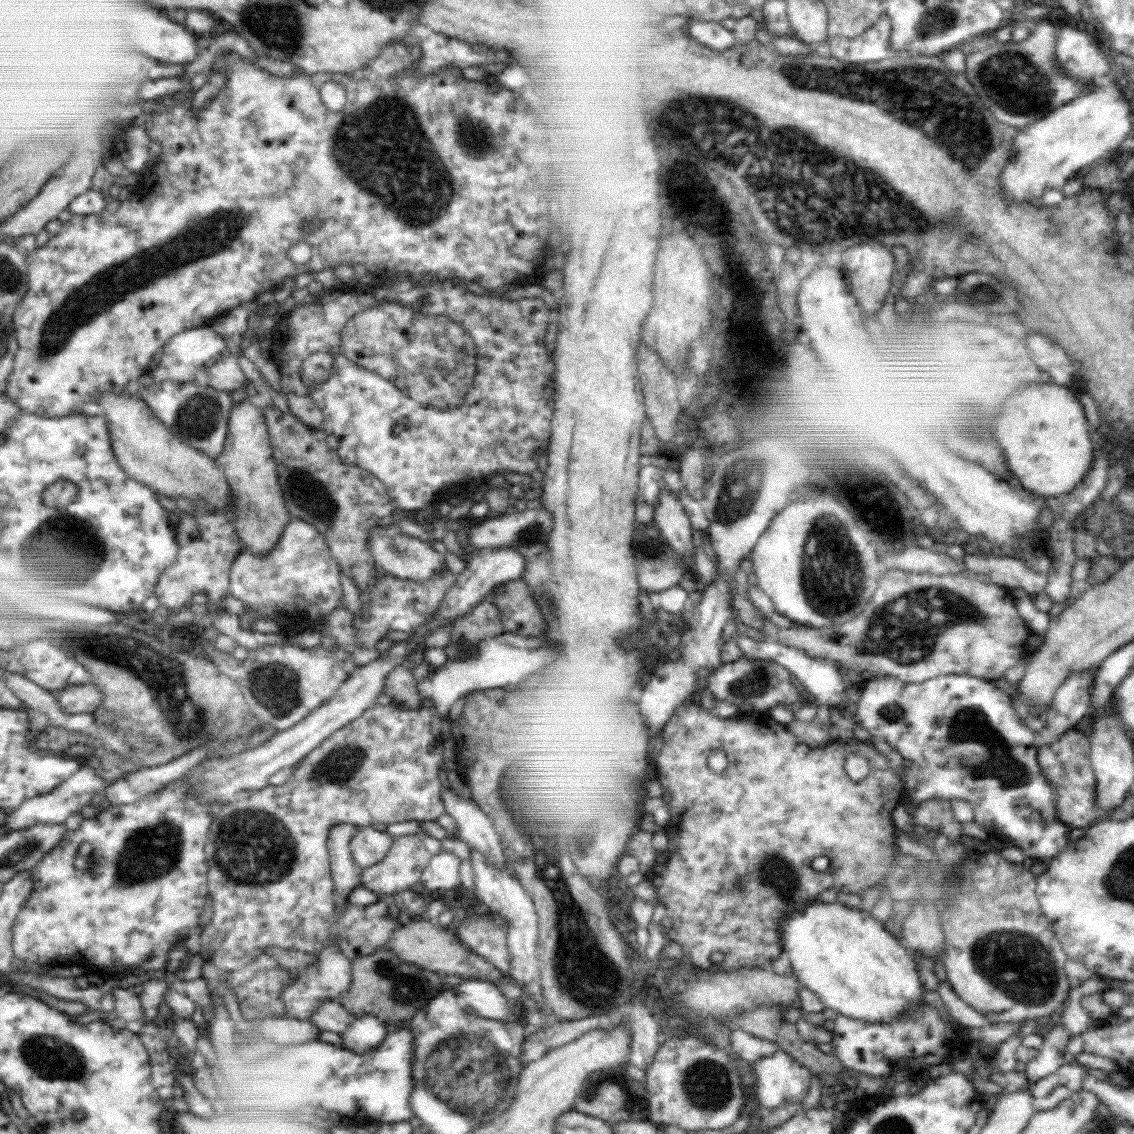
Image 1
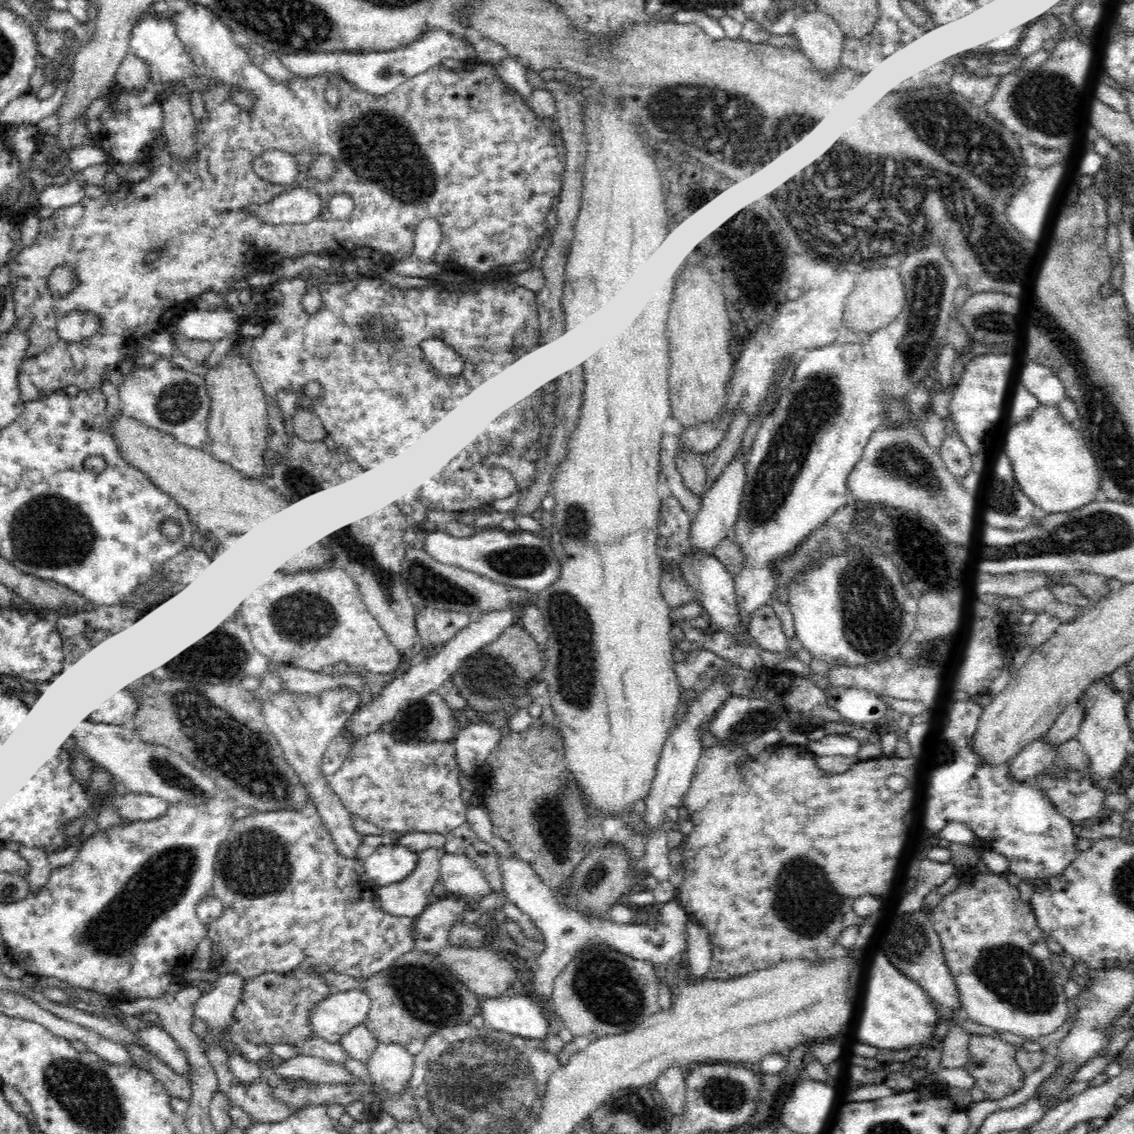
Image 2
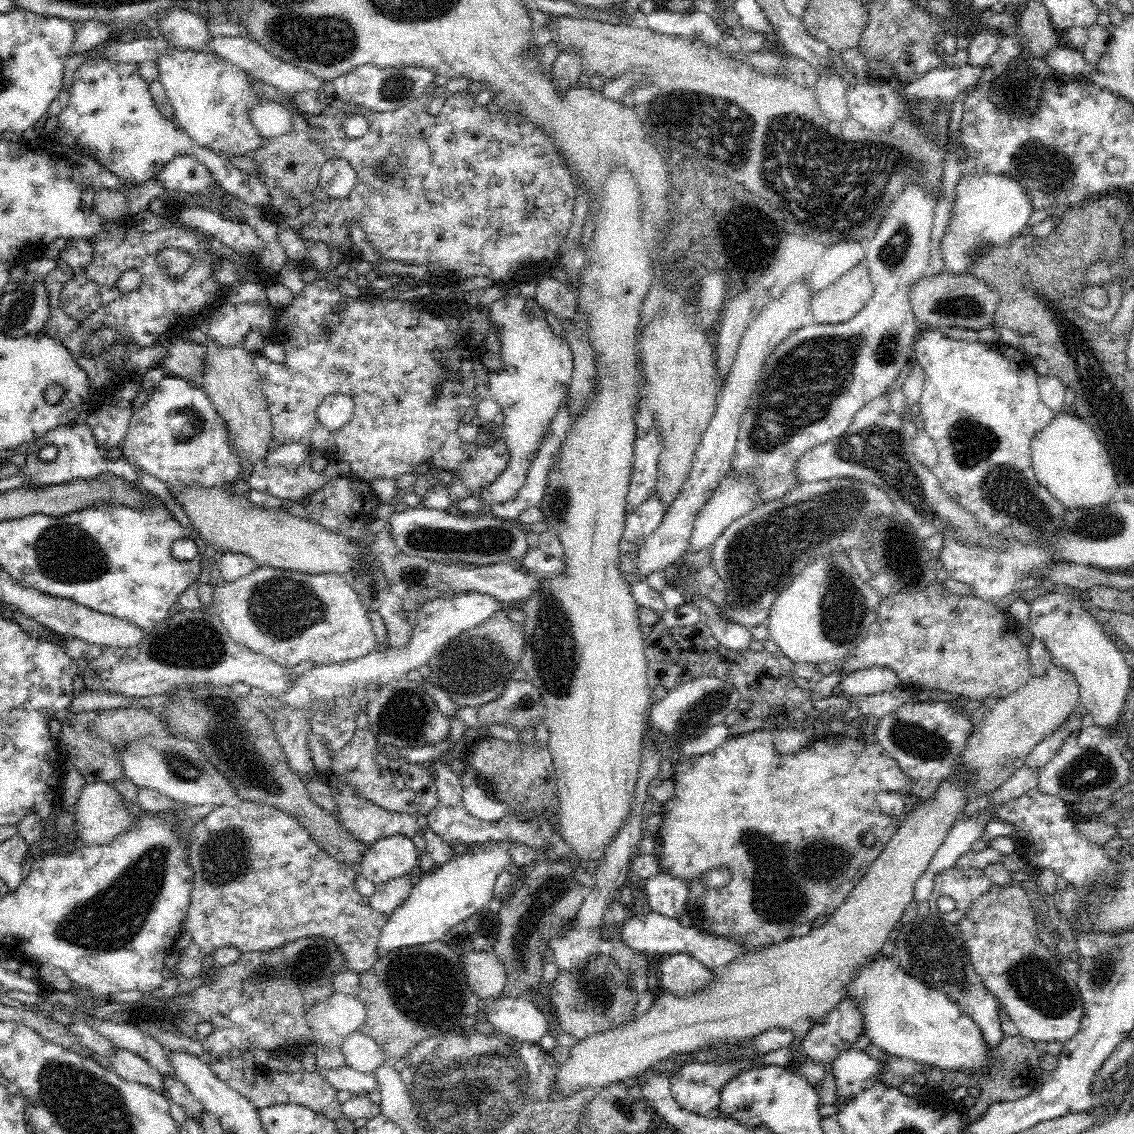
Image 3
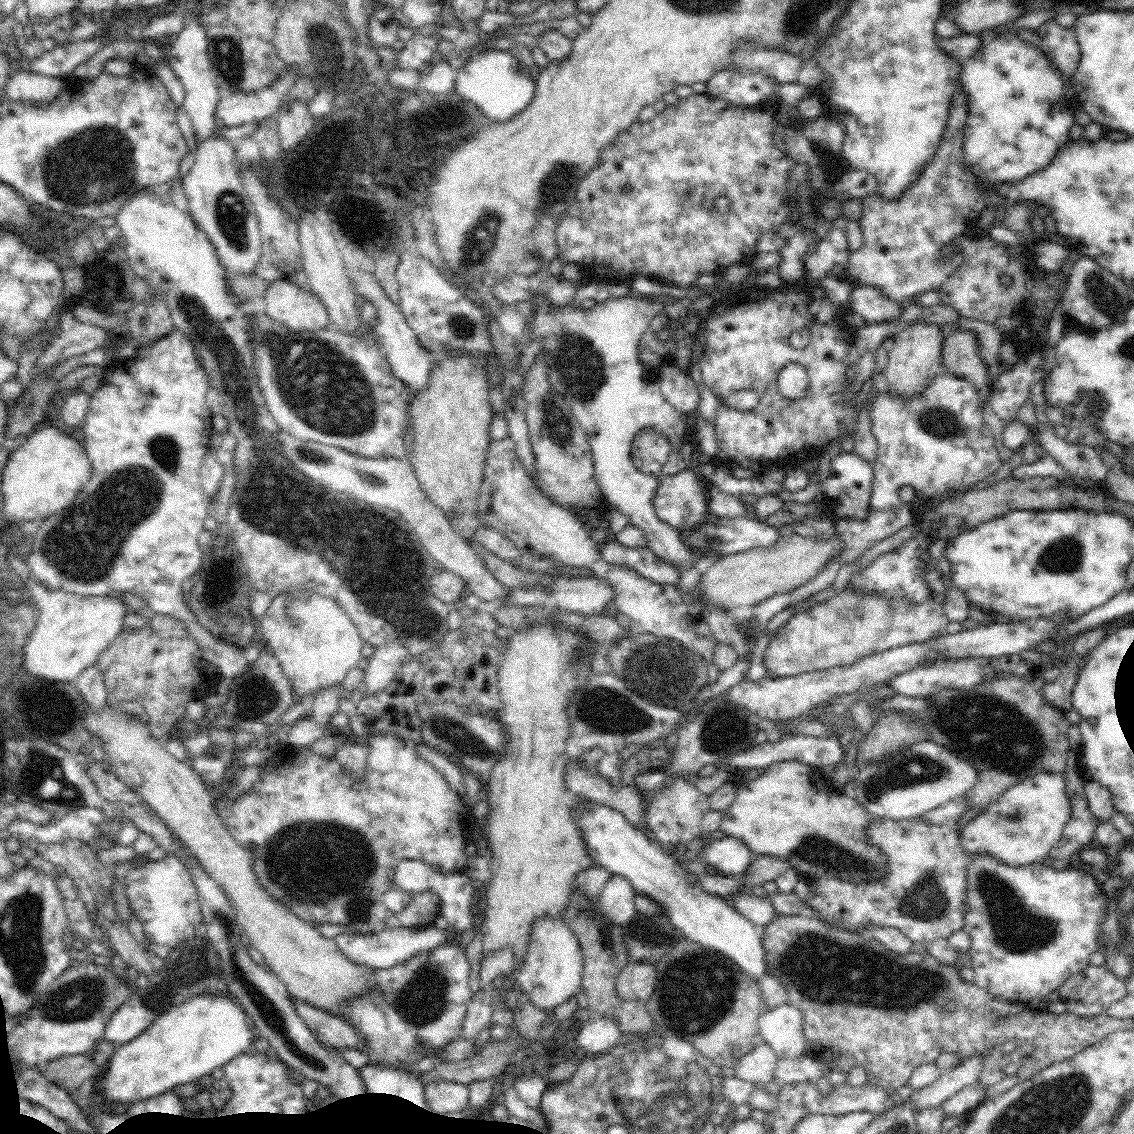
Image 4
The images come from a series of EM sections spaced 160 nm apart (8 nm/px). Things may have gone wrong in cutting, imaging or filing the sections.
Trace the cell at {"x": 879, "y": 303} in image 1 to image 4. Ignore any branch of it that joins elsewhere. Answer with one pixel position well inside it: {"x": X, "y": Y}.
{"x": 285, "y": 303}

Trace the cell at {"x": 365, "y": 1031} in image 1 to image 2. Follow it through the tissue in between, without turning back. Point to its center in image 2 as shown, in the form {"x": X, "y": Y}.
{"x": 392, "y": 1066}

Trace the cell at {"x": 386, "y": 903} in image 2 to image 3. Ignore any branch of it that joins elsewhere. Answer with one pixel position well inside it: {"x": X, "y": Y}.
{"x": 391, "y": 895}

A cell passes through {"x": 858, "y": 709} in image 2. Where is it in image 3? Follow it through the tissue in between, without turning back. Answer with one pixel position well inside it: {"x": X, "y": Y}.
{"x": 876, "y": 680}

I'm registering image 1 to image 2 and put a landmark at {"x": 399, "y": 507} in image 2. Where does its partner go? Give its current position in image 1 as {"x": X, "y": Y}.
{"x": 382, "y": 491}

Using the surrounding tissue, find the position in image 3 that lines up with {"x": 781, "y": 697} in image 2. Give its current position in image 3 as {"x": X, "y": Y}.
{"x": 751, "y": 672}

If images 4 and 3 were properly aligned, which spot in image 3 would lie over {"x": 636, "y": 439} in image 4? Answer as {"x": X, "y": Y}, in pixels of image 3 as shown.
{"x": 497, "y": 439}

